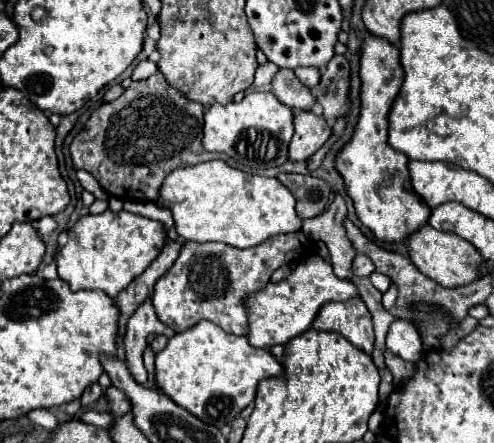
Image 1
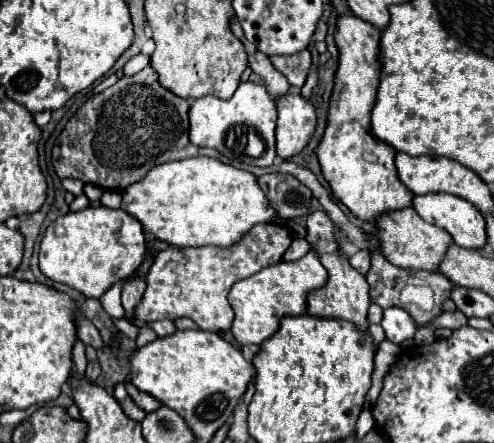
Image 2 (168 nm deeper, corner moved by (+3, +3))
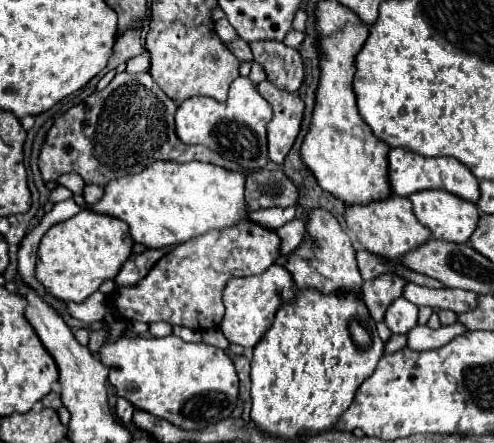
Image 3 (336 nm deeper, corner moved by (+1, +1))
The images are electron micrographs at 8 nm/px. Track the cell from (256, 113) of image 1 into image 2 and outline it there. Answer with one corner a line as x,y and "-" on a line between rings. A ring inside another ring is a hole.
241,82
233,98
221,100
215,96
203,96
191,104
189,112
191,128
191,144
195,146
209,146
219,150
223,156
229,160
237,160
243,164
253,164
253,166
271,166
277,152
275,152
275,128
277,128
277,106
267,94
267,88
263,84
253,84
253,82
-
255,130
259,140
263,142
265,150
261,156
249,156
247,154
247,142
249,142
249,132

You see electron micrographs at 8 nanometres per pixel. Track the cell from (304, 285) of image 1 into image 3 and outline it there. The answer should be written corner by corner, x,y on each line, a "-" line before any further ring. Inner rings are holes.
273,264
269,266
263,274
259,276
247,276
247,278
231,278
225,288
223,288
223,304
225,304
225,316
221,322
221,332
231,344
239,344
243,348
253,348
265,330
271,326
277,308
285,302
291,300
295,294
295,286
291,280
291,274
279,266
-
277,290
283,290
283,298
279,298

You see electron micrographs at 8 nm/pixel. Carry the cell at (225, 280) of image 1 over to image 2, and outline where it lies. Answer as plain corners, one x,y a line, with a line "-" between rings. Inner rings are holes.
275,222
255,226
239,244
231,248
175,248
159,252
149,274
147,290
137,308
137,320
175,320
181,316
191,318
201,330
225,332
233,324
233,308
227,300
231,286
243,278
253,276
265,266
281,262
285,250
291,246
293,238
287,226

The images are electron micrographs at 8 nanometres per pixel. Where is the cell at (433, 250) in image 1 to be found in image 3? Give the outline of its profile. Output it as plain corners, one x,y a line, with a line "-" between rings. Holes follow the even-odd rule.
391,194
385,200
379,202
369,202
369,204
347,204
345,206
345,222
347,230
355,236
355,240
369,252
387,256
387,258
397,258
407,254
409,250
421,246
429,238
429,230
417,222
411,202
403,196

